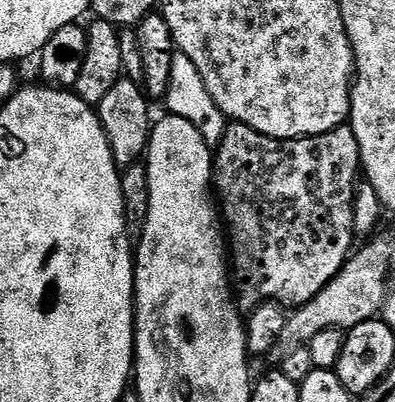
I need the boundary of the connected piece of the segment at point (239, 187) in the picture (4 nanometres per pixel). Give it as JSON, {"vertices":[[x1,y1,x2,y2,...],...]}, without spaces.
{"vertices":[[229,124,220,144,214,149,214,193,218,198,218,209,222,214,223,224,226,226,226,240,230,246,230,269,234,274,234,296,241,310,253,311,264,302,279,302,284,307,302,306,318,296,338,276,353,252,354,211,352,201,361,173,358,139,347,124,342,124,329,133,313,137,300,137,296,141,279,141,273,137,262,135,245,125]]}

